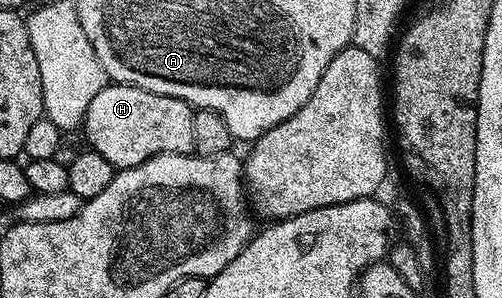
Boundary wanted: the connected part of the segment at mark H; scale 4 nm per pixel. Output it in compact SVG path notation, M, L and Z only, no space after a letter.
M107 83L88 103L84 141L93 152L104 155L115 170L131 169L161 153L190 153L194 148L193 118L194 109L186 101L149 93L135 85Z

